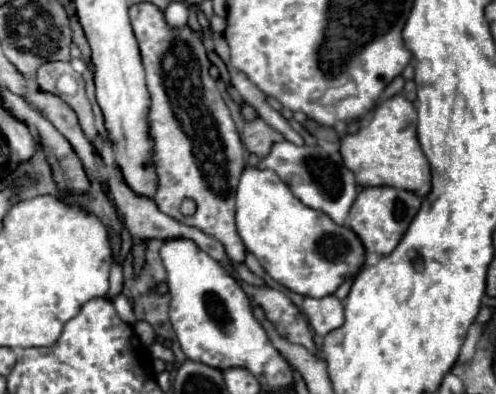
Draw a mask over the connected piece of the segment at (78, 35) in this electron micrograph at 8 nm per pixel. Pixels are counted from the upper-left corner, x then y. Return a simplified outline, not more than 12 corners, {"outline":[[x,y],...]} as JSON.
{"outline":[[76,17],[70,19],[72,39],[82,57],[90,59],[90,47]]}

